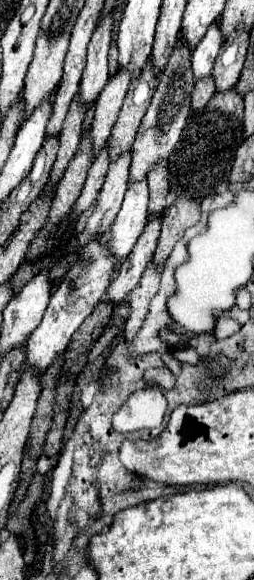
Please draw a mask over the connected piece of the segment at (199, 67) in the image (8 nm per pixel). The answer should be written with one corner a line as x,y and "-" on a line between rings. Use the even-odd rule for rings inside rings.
212,23
212,27
208,27
204,41
198,43
198,47
192,53
192,71
194,71
194,79
212,75
212,67
214,67
214,59
220,51
224,43
224,35
220,31
220,23

